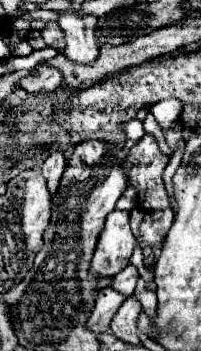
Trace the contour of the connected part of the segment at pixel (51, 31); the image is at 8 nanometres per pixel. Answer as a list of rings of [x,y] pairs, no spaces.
[[[47,23],[45,29],[41,31],[41,37],[43,37],[47,47],[57,49],[59,53],[65,49],[65,35],[63,35],[63,31],[61,31],[61,27],[57,23]]]

